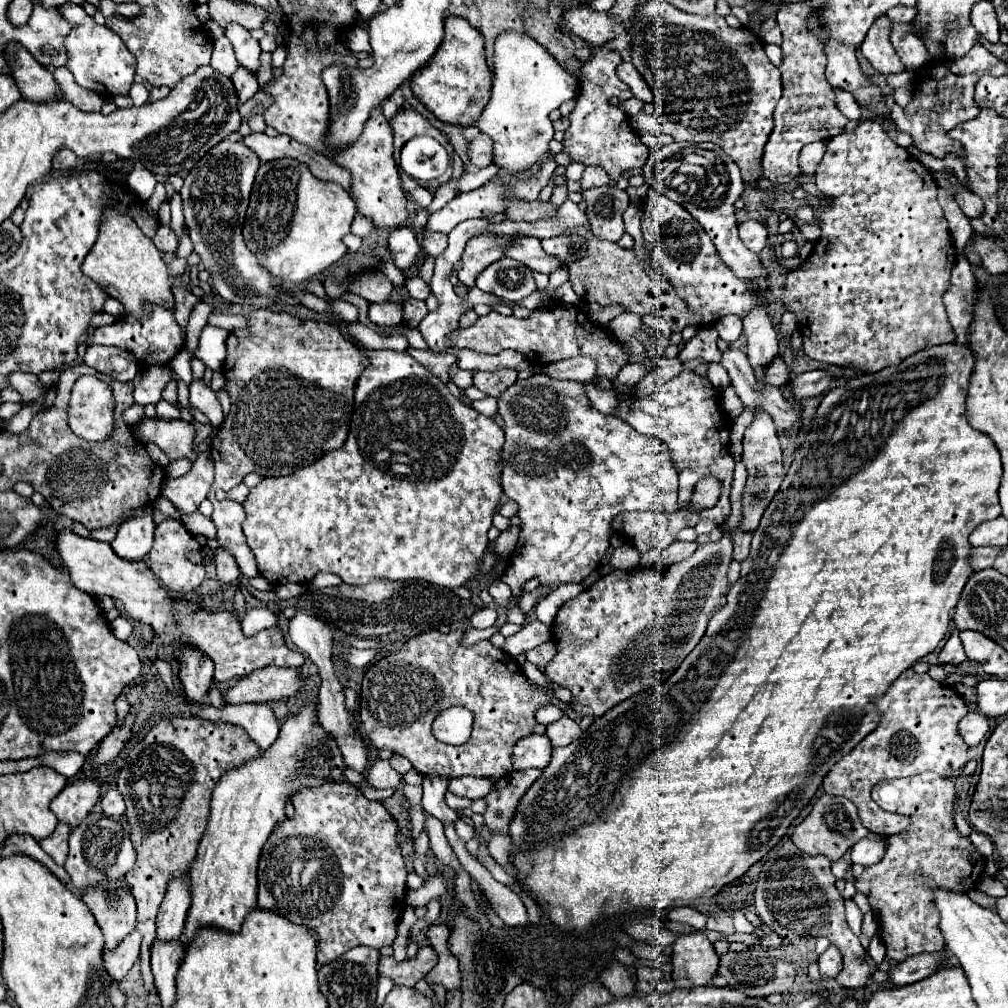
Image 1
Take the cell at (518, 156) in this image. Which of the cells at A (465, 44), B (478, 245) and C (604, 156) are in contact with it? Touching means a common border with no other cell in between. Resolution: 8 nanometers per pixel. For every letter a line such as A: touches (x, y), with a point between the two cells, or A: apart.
A: touches (488, 99)
B: apart
C: touches (579, 87)

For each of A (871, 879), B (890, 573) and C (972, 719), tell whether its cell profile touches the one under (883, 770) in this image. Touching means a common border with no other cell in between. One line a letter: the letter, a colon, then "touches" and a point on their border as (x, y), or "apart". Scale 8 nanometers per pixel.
A: touches (897, 812)
B: touches (871, 730)
C: touches (958, 733)

